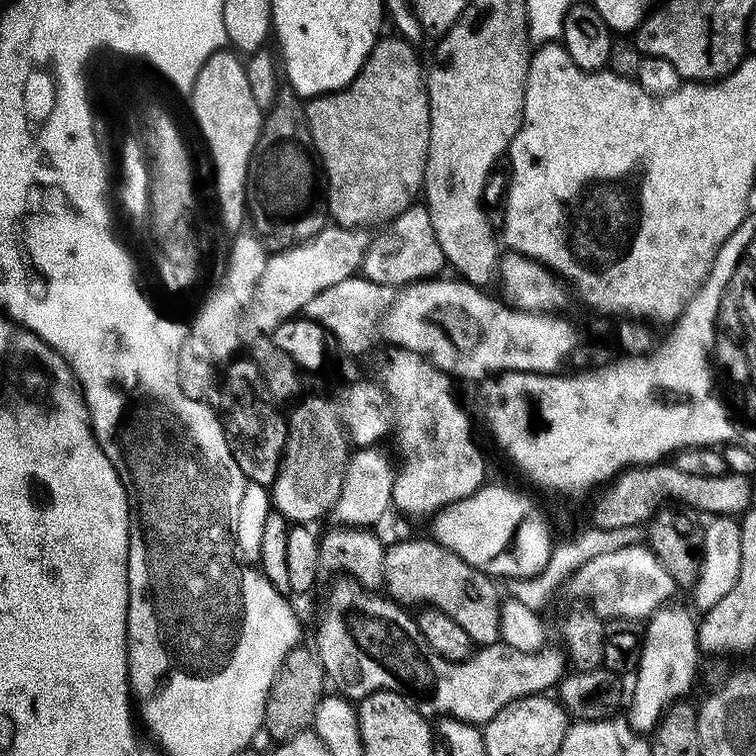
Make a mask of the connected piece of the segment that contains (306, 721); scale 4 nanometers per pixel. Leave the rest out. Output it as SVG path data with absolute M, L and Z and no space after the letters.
M297 646L291 648L270 686L270 694L266 698L263 731L269 732L274 741L283 742L313 727L316 708L326 695L326 677L324 667L311 647Z

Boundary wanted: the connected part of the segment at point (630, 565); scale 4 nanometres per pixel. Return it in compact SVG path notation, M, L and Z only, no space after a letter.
M643 543L592 558L573 573L571 586L584 599L581 601L605 621L643 621L678 592L678 585L666 574L662 562Z

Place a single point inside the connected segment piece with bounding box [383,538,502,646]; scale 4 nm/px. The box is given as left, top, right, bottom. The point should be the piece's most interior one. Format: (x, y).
(424, 570)

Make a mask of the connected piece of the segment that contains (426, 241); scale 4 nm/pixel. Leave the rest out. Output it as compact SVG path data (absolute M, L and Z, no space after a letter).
M413 202L400 212L378 240L373 239L360 264L360 272L365 280L393 286L407 286L417 280L425 280L437 275L446 261L442 246L430 226L430 214L423 203Z

